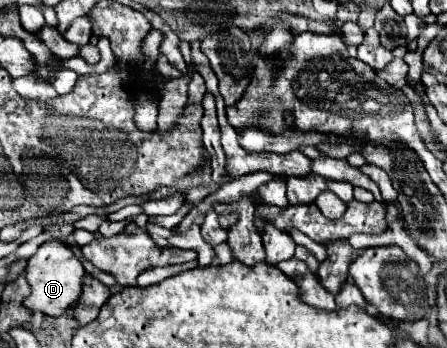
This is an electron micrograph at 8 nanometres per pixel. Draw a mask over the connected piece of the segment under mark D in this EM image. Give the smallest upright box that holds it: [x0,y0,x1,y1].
[24,241,84,317]

